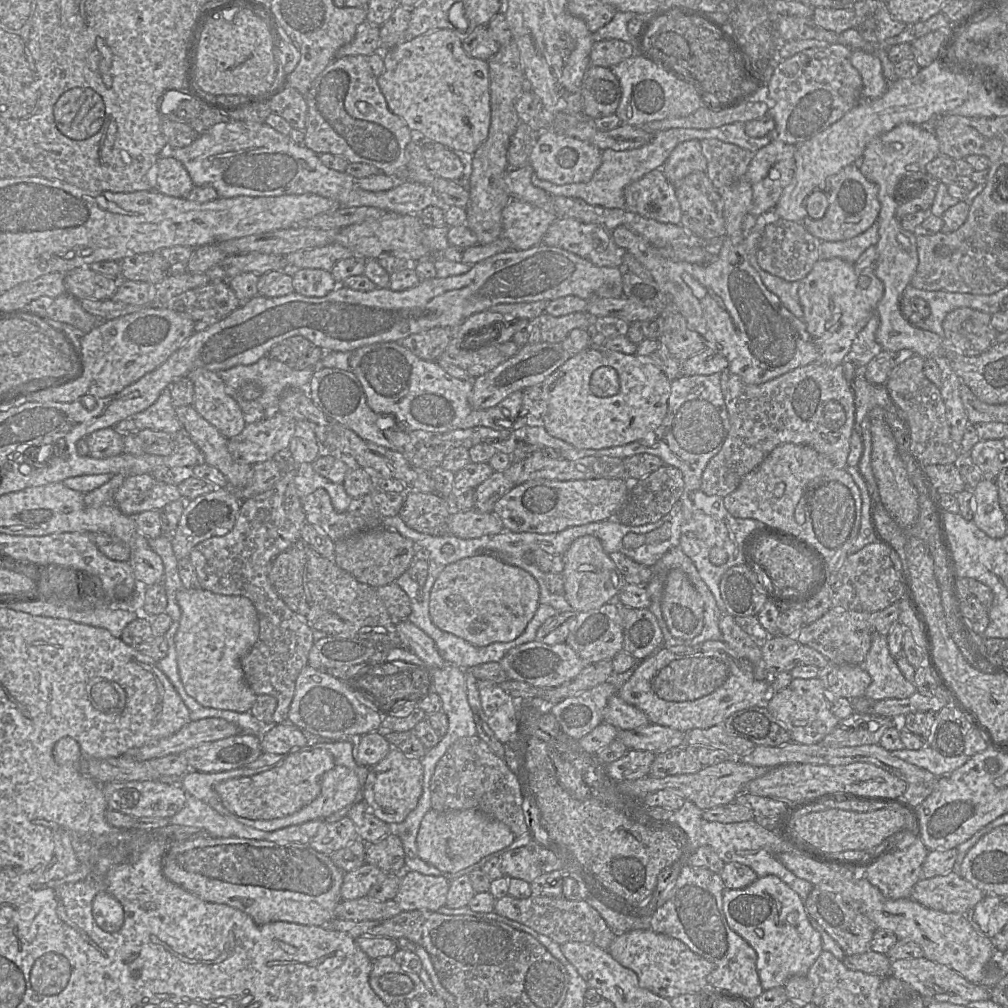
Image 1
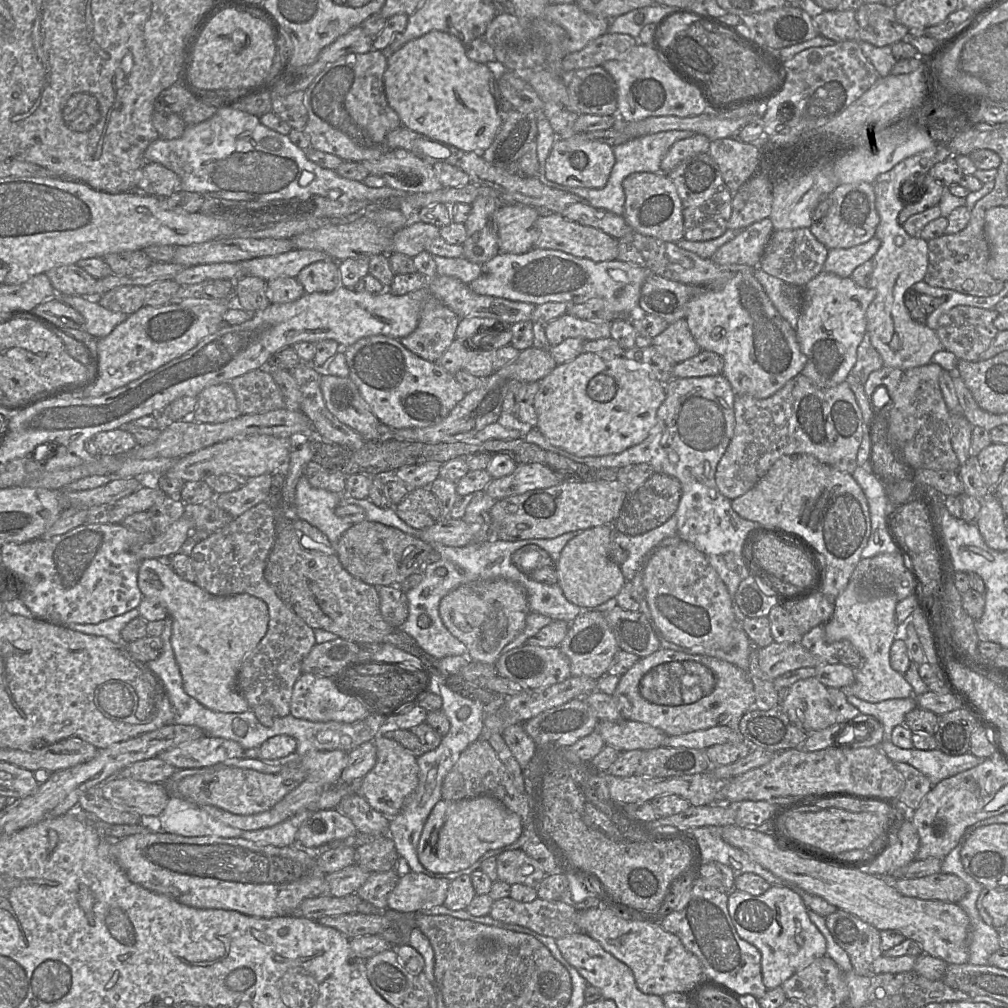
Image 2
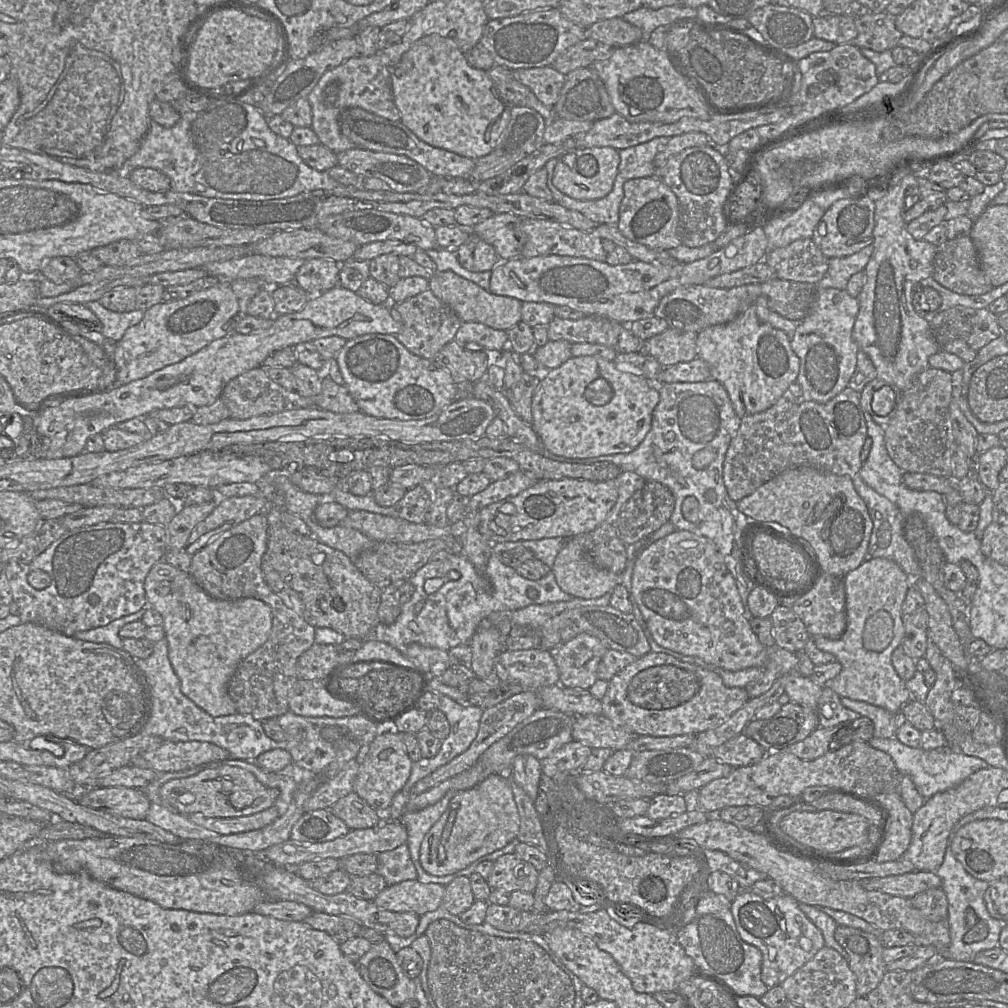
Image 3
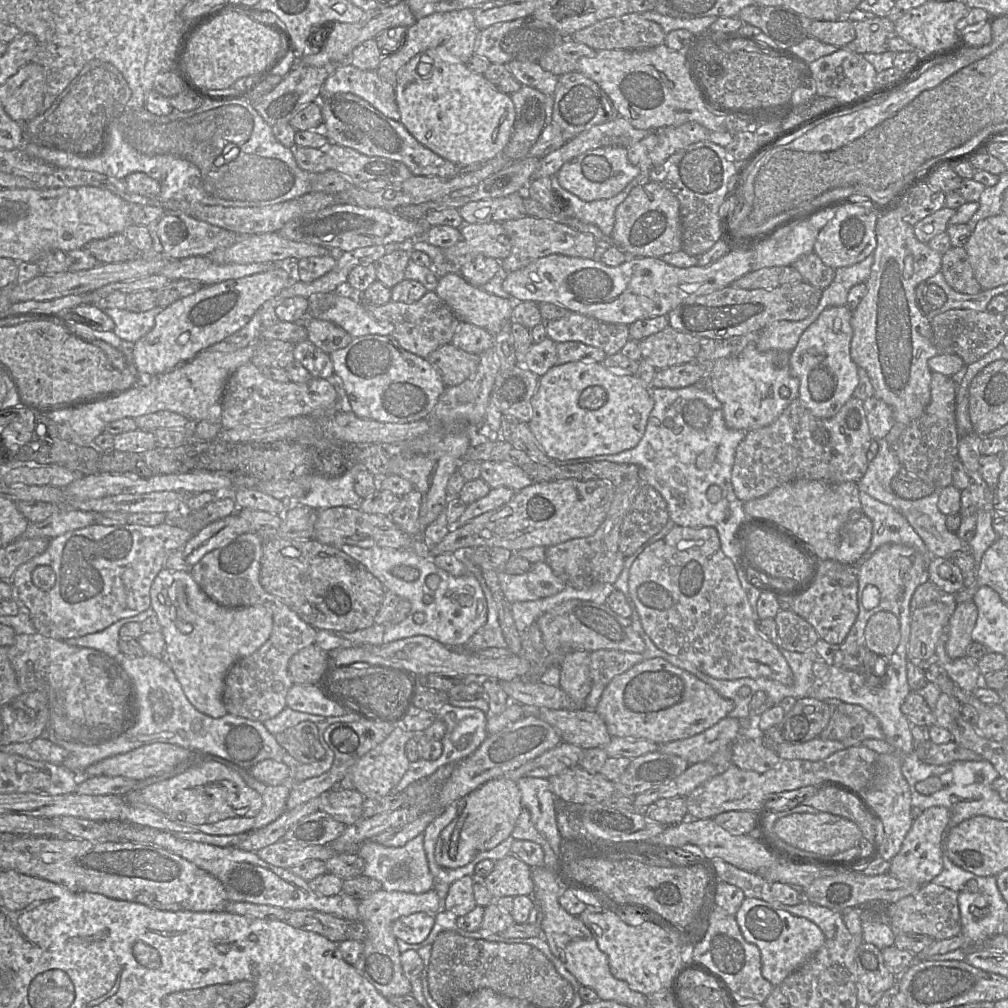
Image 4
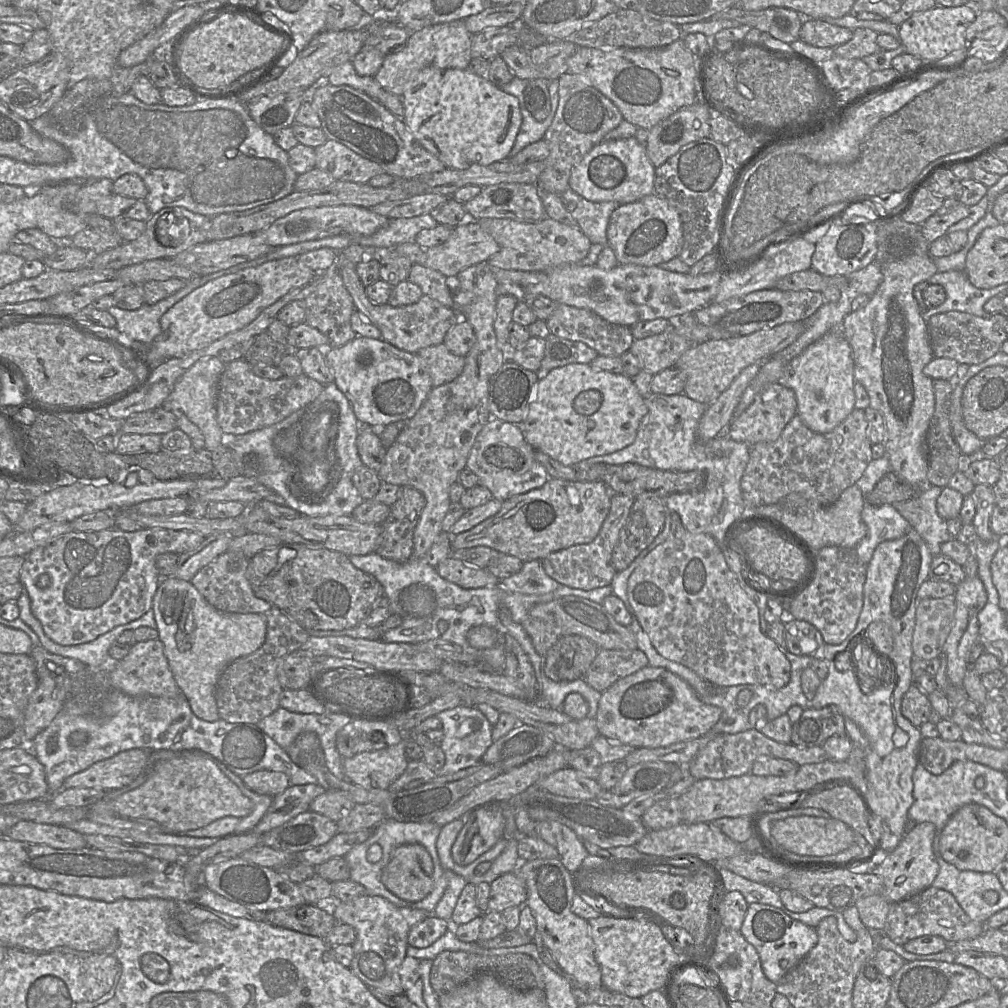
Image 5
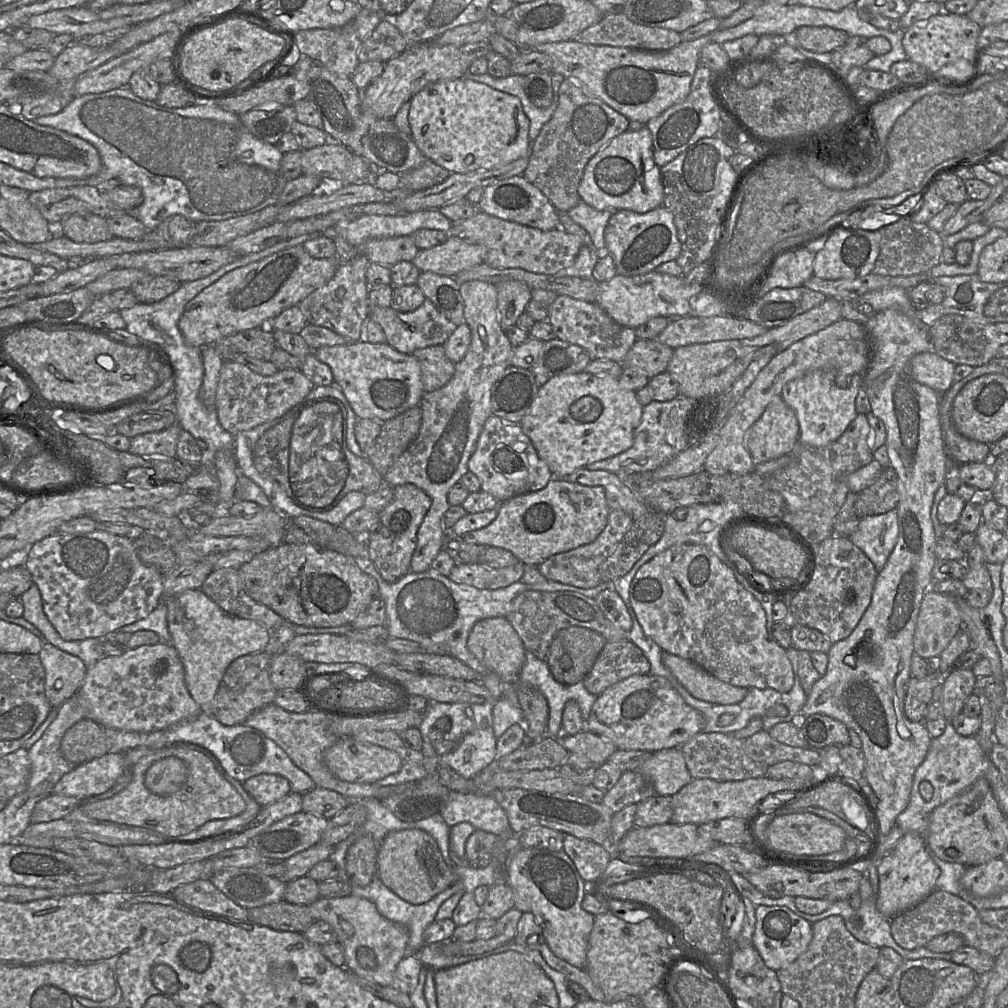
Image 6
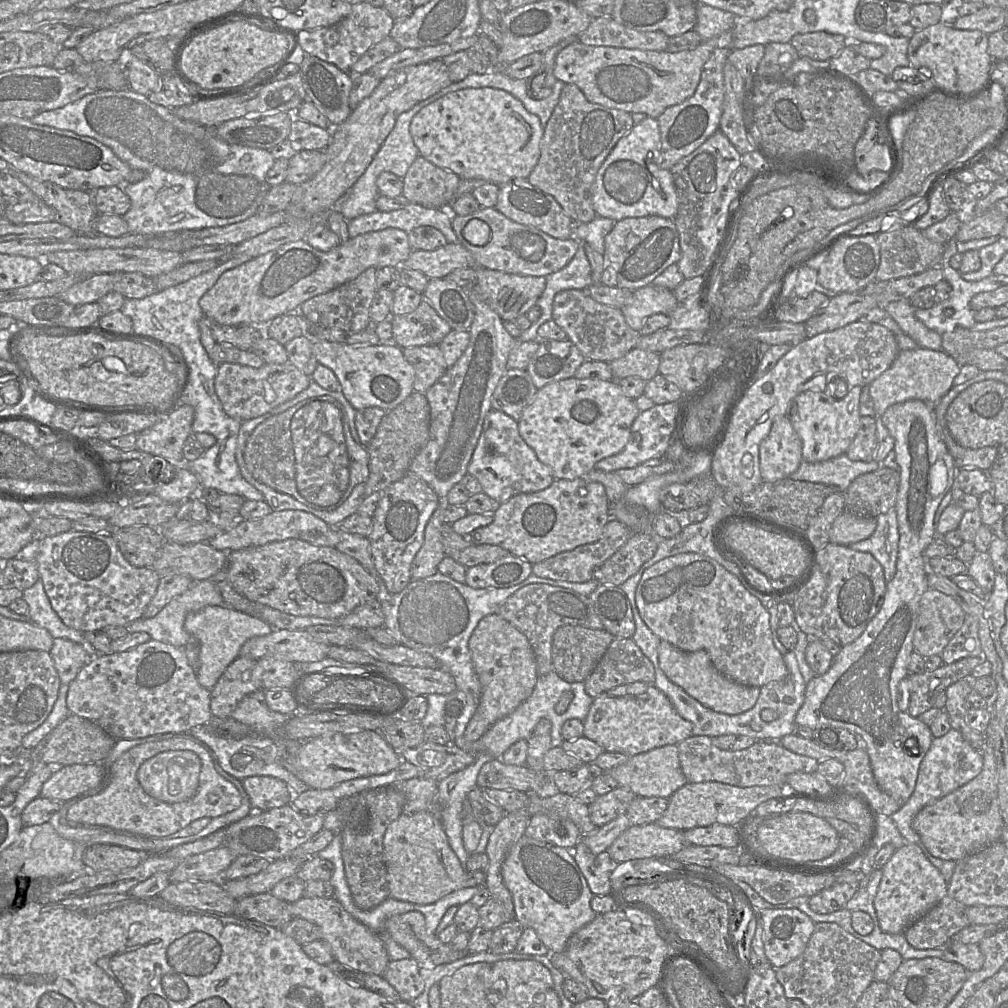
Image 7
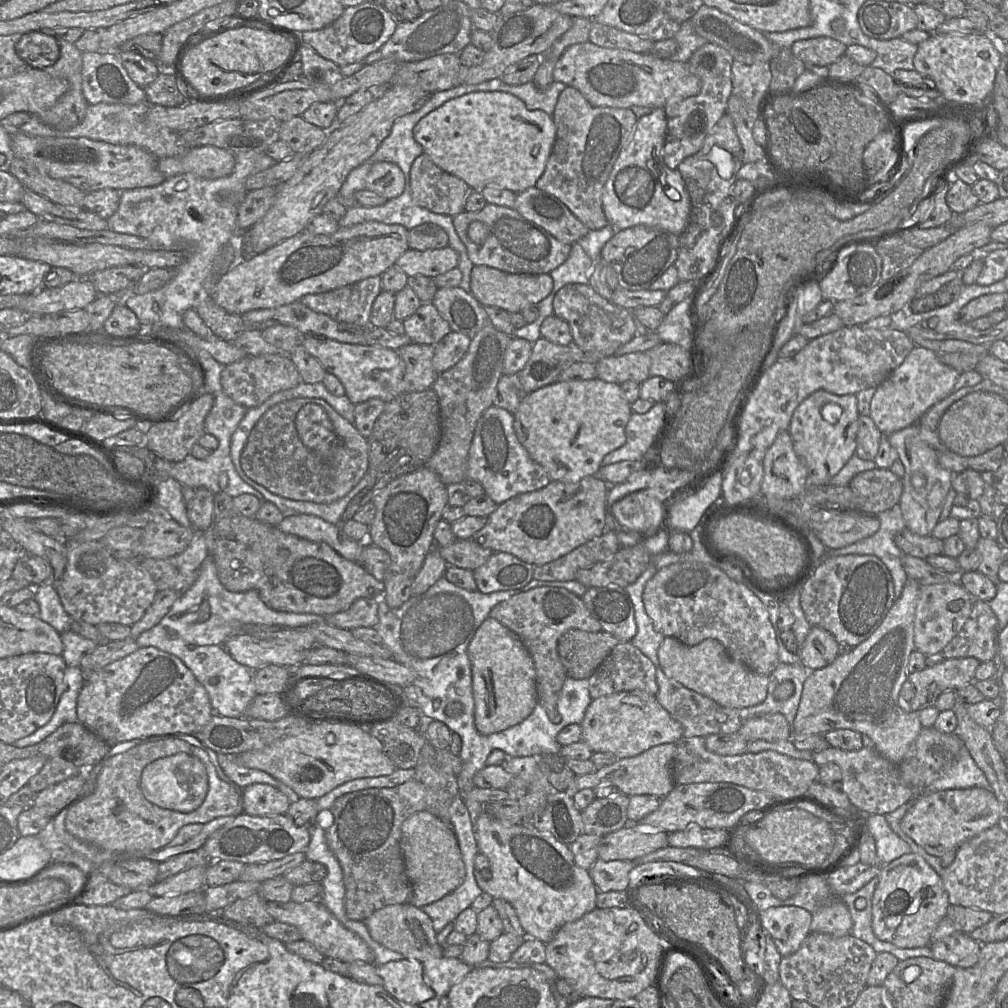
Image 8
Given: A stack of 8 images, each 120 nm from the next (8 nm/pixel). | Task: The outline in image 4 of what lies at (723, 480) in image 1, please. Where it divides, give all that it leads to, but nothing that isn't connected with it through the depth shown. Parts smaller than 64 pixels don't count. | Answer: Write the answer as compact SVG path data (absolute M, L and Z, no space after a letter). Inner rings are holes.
M852 396L836 415L821 419L814 416L799 398L795 399L772 424L748 431L738 445L731 475L734 493L739 500L747 502L796 480L817 480L831 484L858 482L867 471L867 451L872 440L862 400Z

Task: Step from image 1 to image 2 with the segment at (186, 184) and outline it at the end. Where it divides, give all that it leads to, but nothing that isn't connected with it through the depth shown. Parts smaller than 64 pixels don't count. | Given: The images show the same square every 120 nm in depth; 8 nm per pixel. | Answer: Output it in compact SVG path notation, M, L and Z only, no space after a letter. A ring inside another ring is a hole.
M145 163L137 190L158 198L168 198L181 191L181 180L176 173L159 163Z

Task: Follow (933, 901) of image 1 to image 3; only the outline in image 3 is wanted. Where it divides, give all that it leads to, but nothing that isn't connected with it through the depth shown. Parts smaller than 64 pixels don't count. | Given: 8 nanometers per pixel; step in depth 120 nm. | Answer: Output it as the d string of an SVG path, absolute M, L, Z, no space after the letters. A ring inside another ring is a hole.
M912 871L901 875L861 879L859 883L866 890L880 891L907 899L927 889L942 886L940 877L930 871Z

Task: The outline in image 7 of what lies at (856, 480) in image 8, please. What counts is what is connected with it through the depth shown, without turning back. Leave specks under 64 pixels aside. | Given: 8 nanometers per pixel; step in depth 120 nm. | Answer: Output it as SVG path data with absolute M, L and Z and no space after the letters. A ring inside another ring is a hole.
M881 466L858 476L844 492L845 510L858 517L876 518L896 504L900 474Z

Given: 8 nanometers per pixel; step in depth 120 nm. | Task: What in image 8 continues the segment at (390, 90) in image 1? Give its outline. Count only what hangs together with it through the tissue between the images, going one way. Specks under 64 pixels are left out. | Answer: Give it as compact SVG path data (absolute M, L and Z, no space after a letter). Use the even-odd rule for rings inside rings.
M471 92L448 100L437 109L431 111L421 118L413 128L414 139L421 144L423 152L442 170L462 179L471 190L482 190L485 187L498 187L510 190L514 193L523 192L531 187L536 186L537 181L542 176L549 156L552 152L556 139L556 126L552 116L542 110L528 110L524 102L516 96L507 92Z

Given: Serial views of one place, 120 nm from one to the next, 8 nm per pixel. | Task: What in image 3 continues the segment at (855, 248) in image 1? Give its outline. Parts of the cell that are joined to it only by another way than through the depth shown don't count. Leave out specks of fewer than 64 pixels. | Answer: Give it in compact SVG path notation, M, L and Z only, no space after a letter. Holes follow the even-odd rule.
M873 243L849 256L828 259L828 270L817 284L819 289L836 288L846 290L849 279L863 271L868 264L874 248Z

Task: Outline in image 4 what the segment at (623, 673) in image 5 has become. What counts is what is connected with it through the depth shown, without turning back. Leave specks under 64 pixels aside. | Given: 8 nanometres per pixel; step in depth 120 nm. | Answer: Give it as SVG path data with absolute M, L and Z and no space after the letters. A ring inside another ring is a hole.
M605 649L593 651L590 657L590 676L593 683L606 686L614 677L626 672L644 659L644 653Z

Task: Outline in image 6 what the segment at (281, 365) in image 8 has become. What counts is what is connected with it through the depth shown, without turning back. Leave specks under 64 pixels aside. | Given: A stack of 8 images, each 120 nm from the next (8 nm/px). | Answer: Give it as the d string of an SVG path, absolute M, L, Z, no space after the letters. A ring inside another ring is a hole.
M223 361L216 391L218 421L233 435L250 430L298 406L314 387L315 384L300 369L278 370L273 375L264 376L242 364Z

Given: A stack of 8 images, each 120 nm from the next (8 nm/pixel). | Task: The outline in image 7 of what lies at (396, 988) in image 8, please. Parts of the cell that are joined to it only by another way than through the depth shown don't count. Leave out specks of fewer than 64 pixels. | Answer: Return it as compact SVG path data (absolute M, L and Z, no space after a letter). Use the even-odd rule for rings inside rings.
M413 958L390 961L383 978L391 984L404 1002L411 1003L424 990L419 964Z

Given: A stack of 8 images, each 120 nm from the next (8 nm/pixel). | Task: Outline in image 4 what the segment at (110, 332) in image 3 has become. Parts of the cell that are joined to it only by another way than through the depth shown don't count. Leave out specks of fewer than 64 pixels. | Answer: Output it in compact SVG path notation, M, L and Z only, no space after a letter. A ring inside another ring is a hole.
M156 306L153 309L139 313L118 308L101 310L114 321L113 332L121 340L135 343L153 328L155 318L162 309L162 307Z

